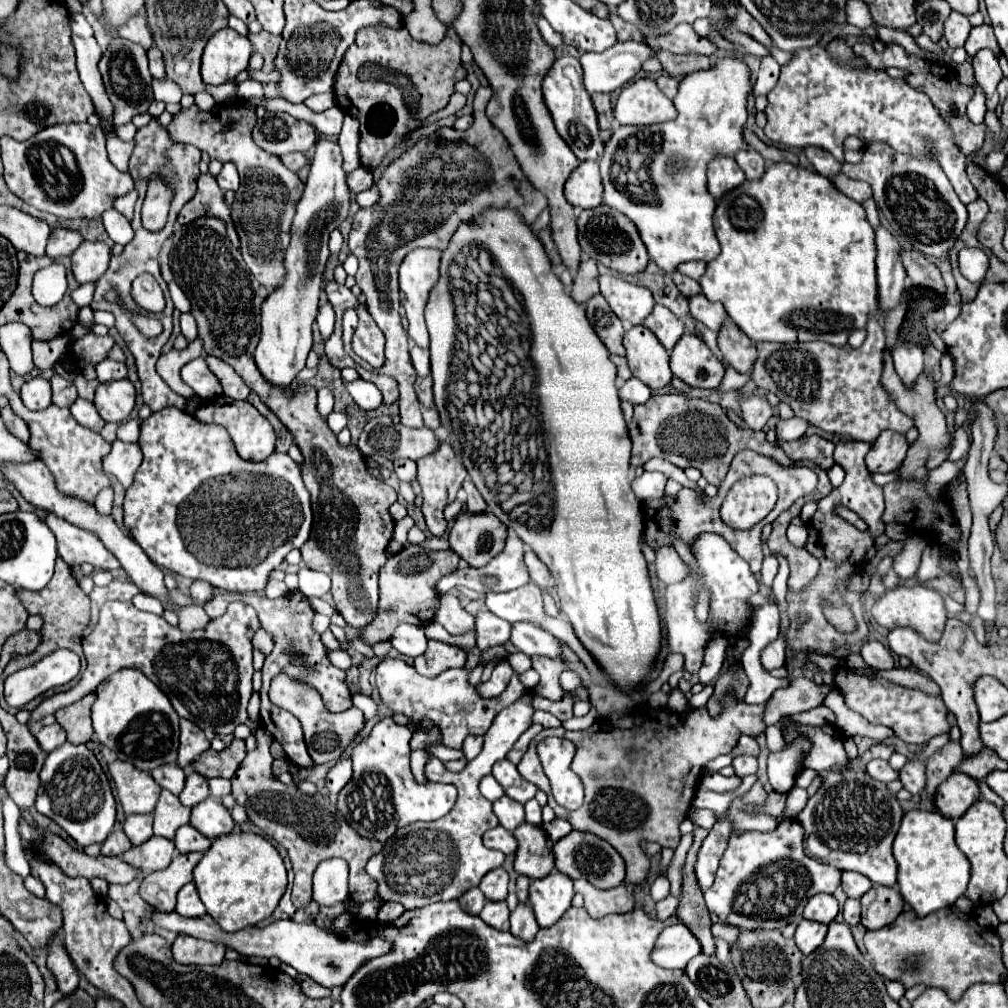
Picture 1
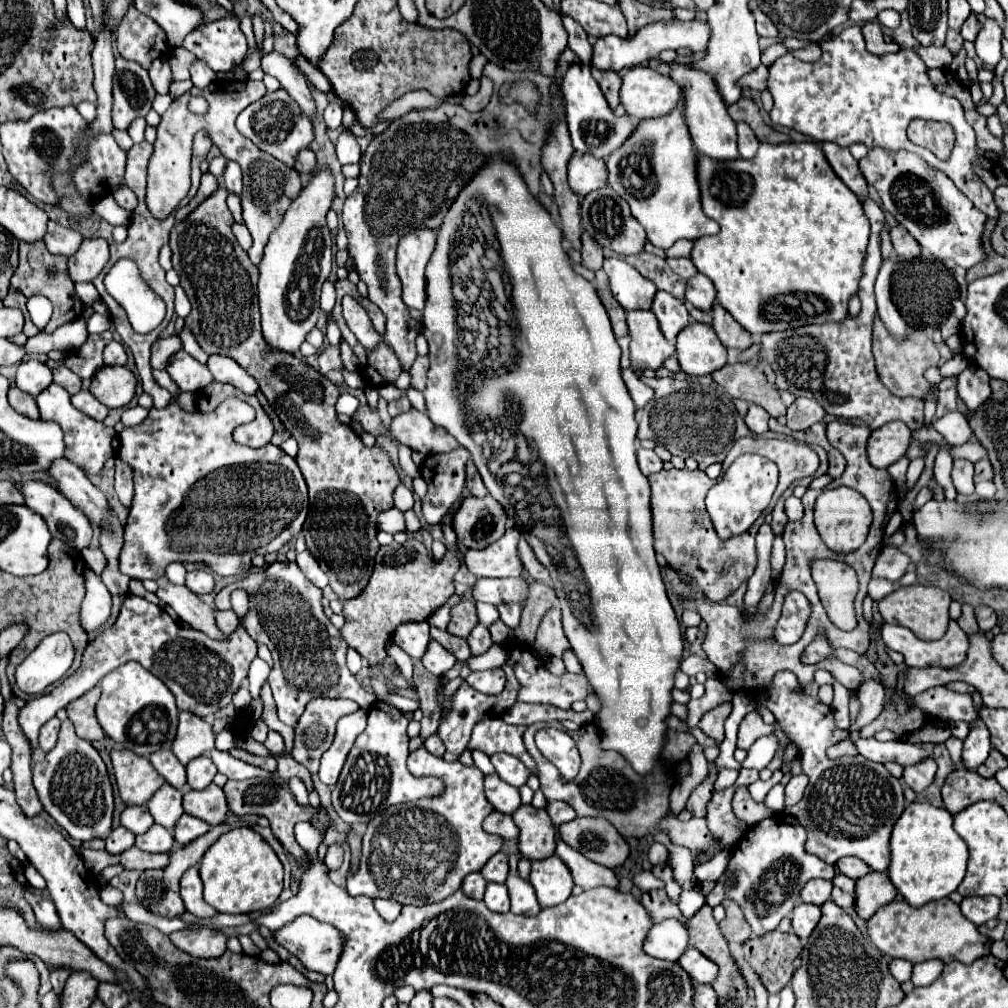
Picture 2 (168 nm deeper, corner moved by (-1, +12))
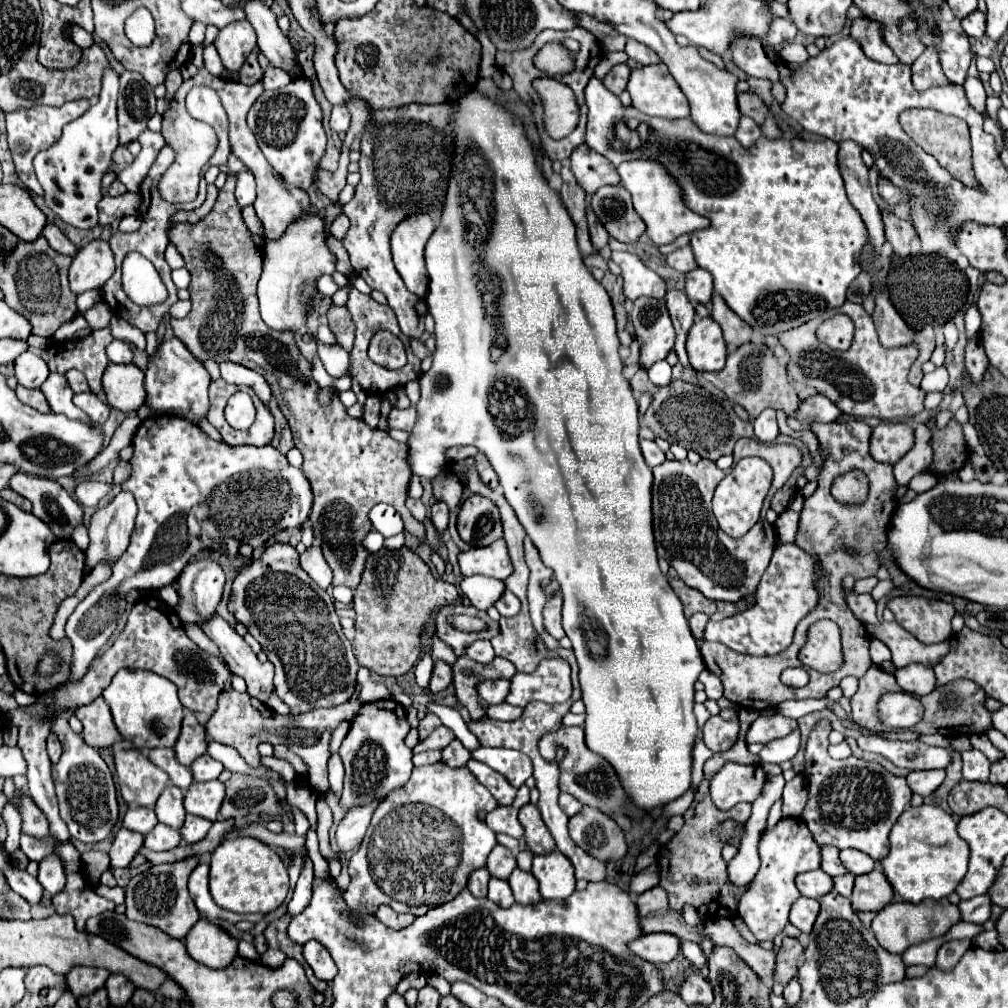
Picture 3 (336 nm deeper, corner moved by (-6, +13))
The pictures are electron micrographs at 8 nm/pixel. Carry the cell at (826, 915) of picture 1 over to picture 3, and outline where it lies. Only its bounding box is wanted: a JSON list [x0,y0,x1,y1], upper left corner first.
[796,870,834,898]

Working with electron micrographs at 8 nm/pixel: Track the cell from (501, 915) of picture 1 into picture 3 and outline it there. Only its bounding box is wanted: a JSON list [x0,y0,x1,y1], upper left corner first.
[488,878,514,908]

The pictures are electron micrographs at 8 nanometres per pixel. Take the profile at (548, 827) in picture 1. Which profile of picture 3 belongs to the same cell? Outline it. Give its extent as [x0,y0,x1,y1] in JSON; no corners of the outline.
[560,794,582,816]

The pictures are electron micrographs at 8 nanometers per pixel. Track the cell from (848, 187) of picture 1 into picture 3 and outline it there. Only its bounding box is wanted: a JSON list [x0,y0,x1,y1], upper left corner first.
[778,302,926,420]

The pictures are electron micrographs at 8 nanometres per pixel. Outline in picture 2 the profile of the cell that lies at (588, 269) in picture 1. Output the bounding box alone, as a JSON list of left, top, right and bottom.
[581,233,603,271]

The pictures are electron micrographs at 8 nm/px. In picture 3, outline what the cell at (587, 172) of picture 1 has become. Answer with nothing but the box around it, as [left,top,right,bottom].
[570,144,620,194]

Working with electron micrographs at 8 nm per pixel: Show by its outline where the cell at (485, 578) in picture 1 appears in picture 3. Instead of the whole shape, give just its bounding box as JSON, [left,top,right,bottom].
[458,538,514,580]

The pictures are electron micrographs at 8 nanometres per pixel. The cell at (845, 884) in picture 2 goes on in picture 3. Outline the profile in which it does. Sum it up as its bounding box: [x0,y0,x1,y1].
[822,846,848,876]

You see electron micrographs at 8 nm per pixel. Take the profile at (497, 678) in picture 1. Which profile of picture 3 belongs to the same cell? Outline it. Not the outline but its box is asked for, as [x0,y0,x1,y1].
[476,678,510,704]

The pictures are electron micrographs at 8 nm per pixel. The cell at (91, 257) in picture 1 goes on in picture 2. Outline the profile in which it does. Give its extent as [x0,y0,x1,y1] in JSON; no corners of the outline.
[67,237,109,283]

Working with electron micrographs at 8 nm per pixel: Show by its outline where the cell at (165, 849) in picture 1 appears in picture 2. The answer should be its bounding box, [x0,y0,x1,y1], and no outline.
[135,825,173,853]

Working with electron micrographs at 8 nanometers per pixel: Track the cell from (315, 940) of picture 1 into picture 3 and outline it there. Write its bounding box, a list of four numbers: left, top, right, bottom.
[304,940,338,982]

